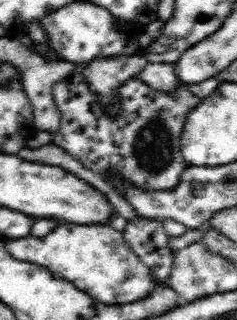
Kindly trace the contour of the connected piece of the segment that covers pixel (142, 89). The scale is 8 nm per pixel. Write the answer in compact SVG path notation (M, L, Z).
M79 68L52 87L55 103L63 115L61 129L53 132L53 143L99 175L114 169L112 175L116 171L141 189L171 189L187 167L180 143L187 116L218 84L216 77L199 83L182 83L177 79L171 91L157 91L143 80L129 80L118 89L120 114L107 116L93 98Z

